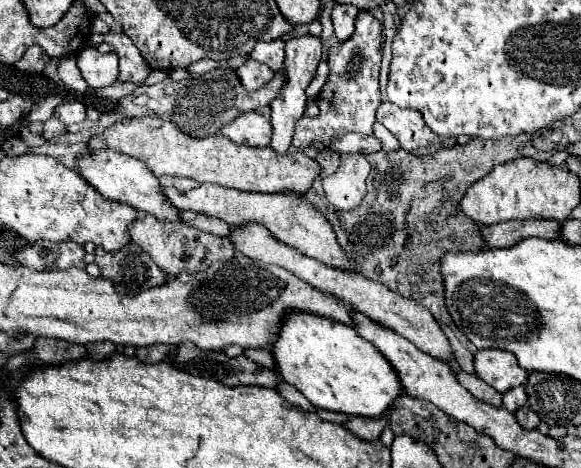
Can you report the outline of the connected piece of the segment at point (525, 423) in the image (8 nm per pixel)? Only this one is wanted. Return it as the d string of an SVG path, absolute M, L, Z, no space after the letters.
M523 406L523 410L517 410L515 416L517 416L517 422L519 422L523 428L527 428L527 430L537 428L539 422L541 422L541 418L539 418L531 408L527 408L527 406Z

